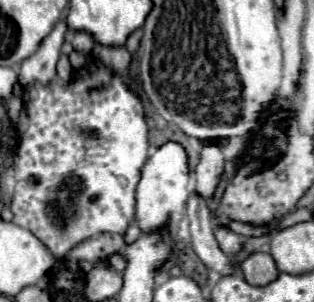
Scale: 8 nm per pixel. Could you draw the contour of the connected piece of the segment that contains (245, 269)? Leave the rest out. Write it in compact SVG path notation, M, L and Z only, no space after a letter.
M254 252L250 254L242 264L240 264L240 272L244 276L244 280L252 286L266 286L272 280L278 278L278 268L276 262L270 254L262 254L262 252Z

